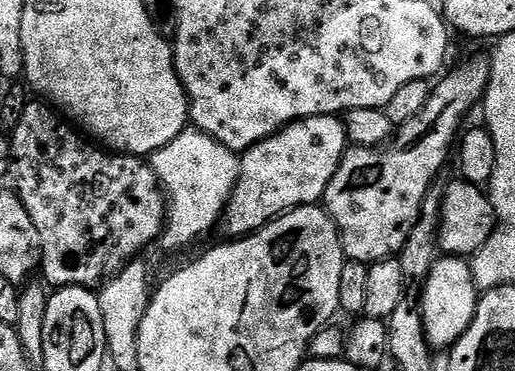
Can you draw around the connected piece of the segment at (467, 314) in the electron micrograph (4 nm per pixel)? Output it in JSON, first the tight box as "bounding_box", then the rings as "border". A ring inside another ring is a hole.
{"bounding_box":[423,257,480,349],"border":[[[463,257],[436,258],[423,289],[423,328],[432,348],[450,349],[469,329],[479,304],[480,292],[473,281],[471,264]]]}

